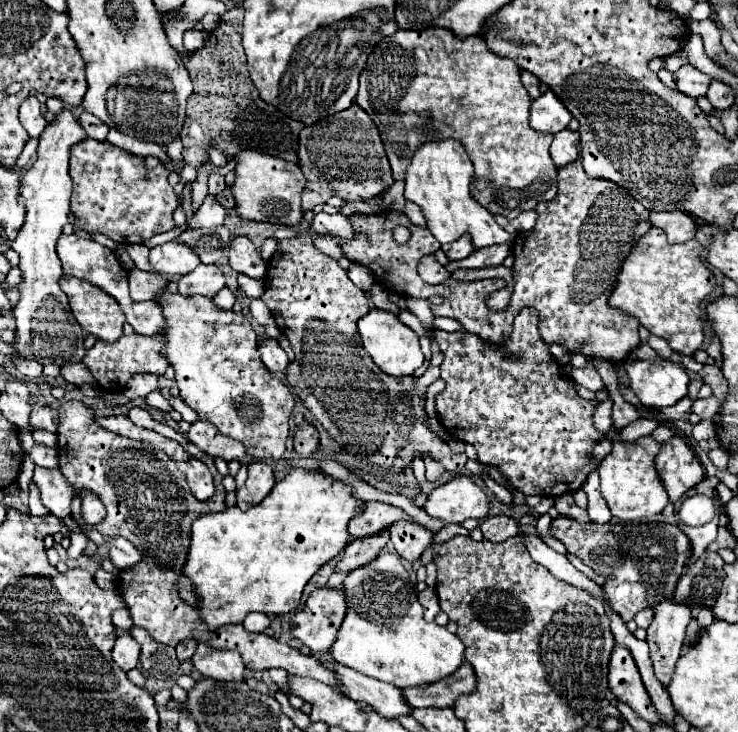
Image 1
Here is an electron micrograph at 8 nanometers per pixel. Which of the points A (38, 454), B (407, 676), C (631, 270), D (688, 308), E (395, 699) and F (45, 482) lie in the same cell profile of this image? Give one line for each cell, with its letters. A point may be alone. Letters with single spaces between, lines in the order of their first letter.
A
B
C D
E
F

